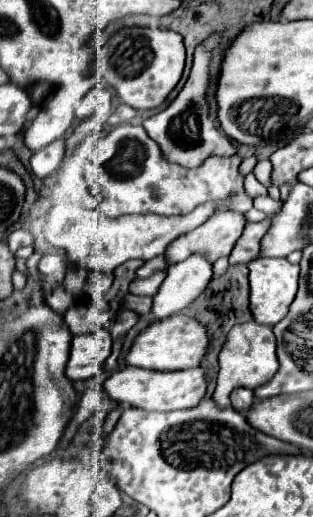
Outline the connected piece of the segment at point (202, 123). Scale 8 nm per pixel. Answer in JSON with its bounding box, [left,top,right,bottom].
[143,35,235,169]

